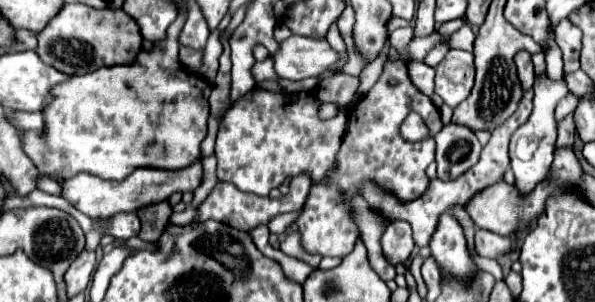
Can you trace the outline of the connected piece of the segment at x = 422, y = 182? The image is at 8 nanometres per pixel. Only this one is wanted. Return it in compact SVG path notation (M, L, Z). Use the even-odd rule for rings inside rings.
M386 53L382 75L372 85L372 89L362 95L348 111L346 131L336 155L336 169L332 169L322 181L312 185L300 217L296 219L296 225L302 233L304 249L308 253L320 253L322 257L346 257L354 249L360 233L354 219L350 217L350 205L364 181L372 181L374 185L388 189L388 193L392 193L400 203L418 199L430 183L430 179L426 177L426 167L434 161L434 133L438 133L440 129L442 121L438 107L434 107L430 97L426 97L412 85L406 63L392 61ZM390 79L396 79L398 85L390 87ZM410 109L414 109L430 129L428 137L422 141L406 141L400 135L400 125Z

